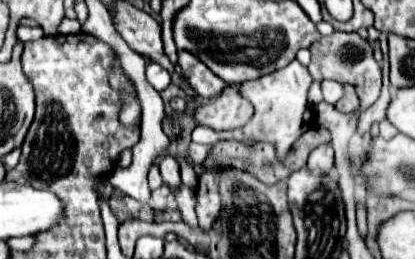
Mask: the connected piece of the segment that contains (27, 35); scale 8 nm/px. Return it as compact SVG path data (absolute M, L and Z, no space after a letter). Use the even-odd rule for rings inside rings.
M19 25L17 28L17 39L22 42L37 40L44 36L44 32L41 27L29 27Z

